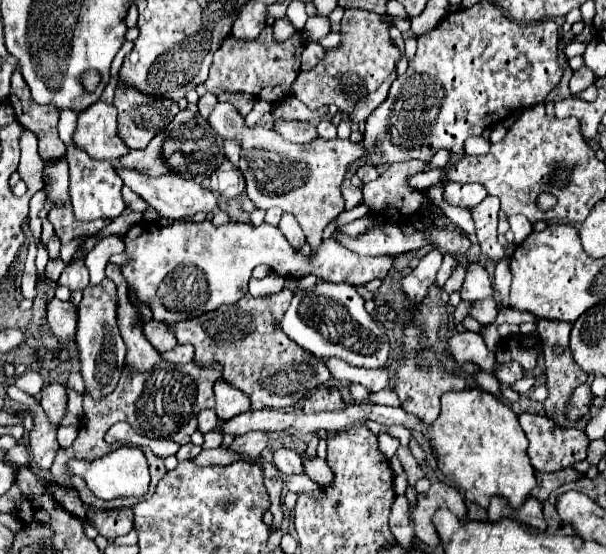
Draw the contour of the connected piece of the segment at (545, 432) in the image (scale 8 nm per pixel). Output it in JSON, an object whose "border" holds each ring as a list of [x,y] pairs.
{"border":[[[522,413],[522,415],[518,415],[518,421],[520,421],[520,427],[524,429],[524,433],[530,441],[528,455],[530,455],[530,461],[532,461],[536,471],[554,473],[554,471],[572,467],[574,463],[580,463],[580,461],[586,459],[586,451],[588,451],[588,445],[590,445],[586,431],[566,429],[566,427],[562,429],[554,421],[548,421],[548,417],[534,415],[534,413]]]}

